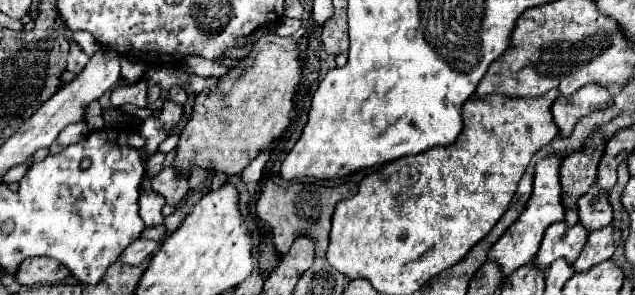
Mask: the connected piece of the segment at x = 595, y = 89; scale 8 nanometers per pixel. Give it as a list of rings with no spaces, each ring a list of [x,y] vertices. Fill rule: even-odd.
[[[591,83],[587,87],[581,87],[571,97],[557,97],[551,107],[551,113],[553,113],[555,125],[559,127],[561,137],[569,137],[575,123],[581,117],[585,117],[597,109],[605,109],[611,103],[613,103],[613,97],[609,93],[609,89],[603,85]]]

